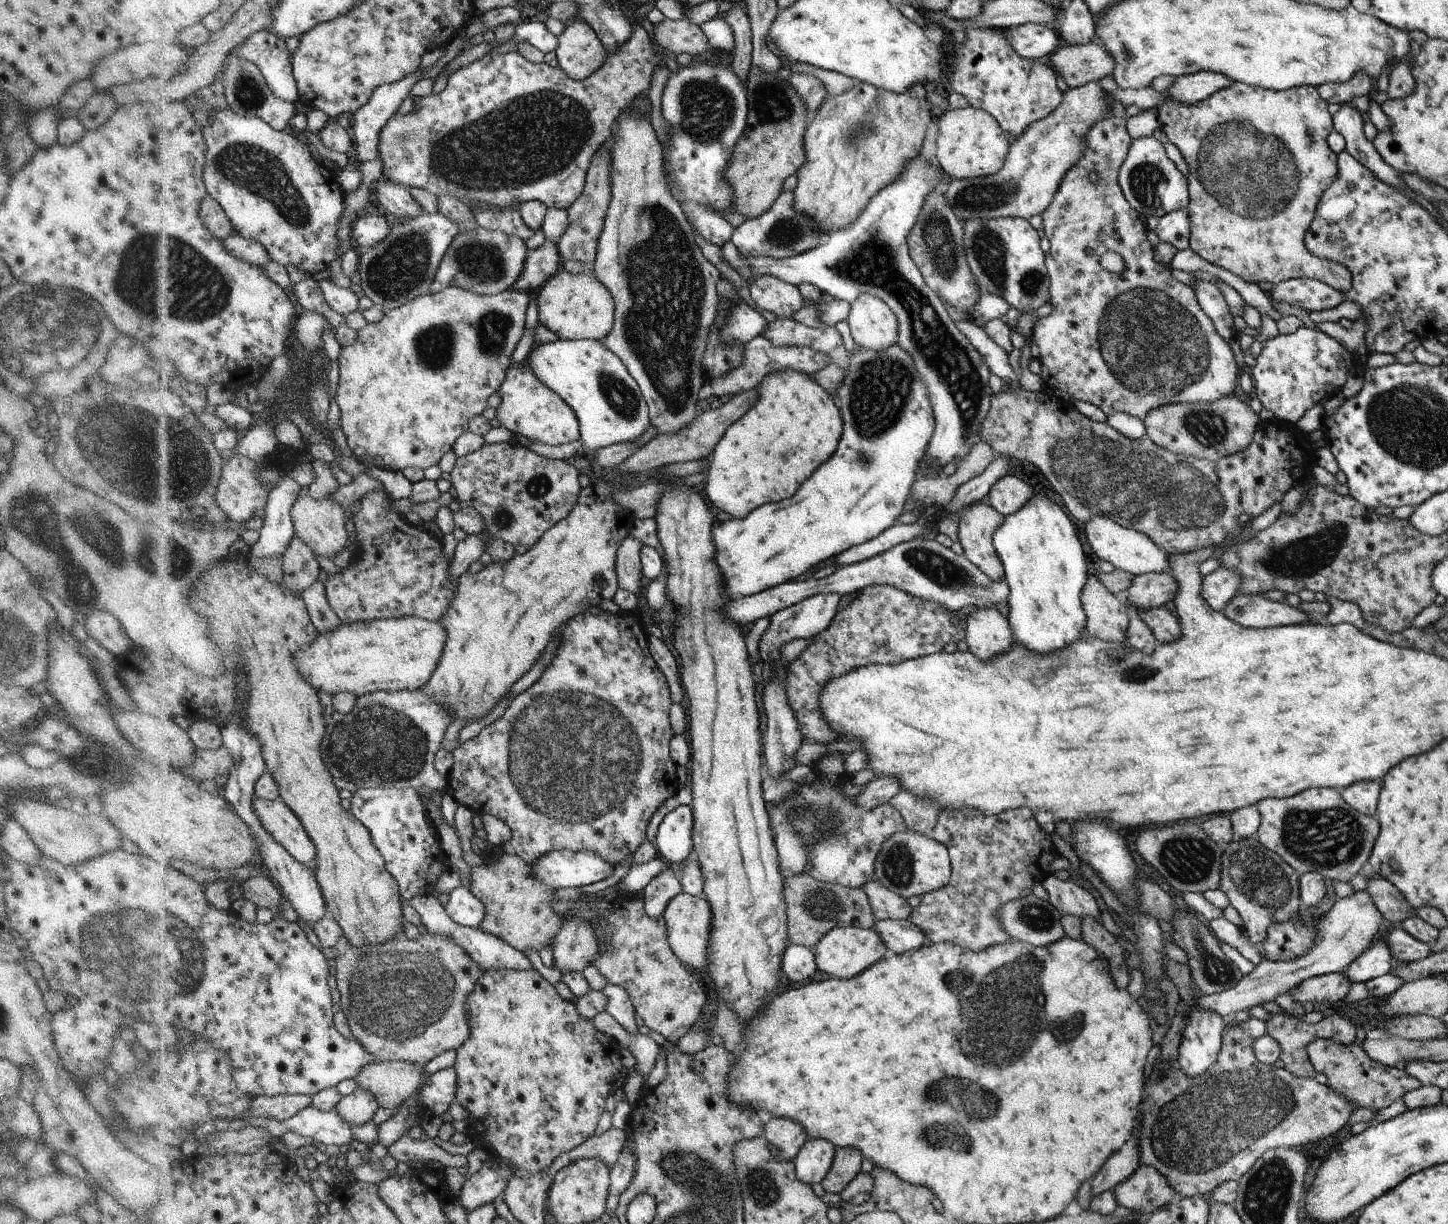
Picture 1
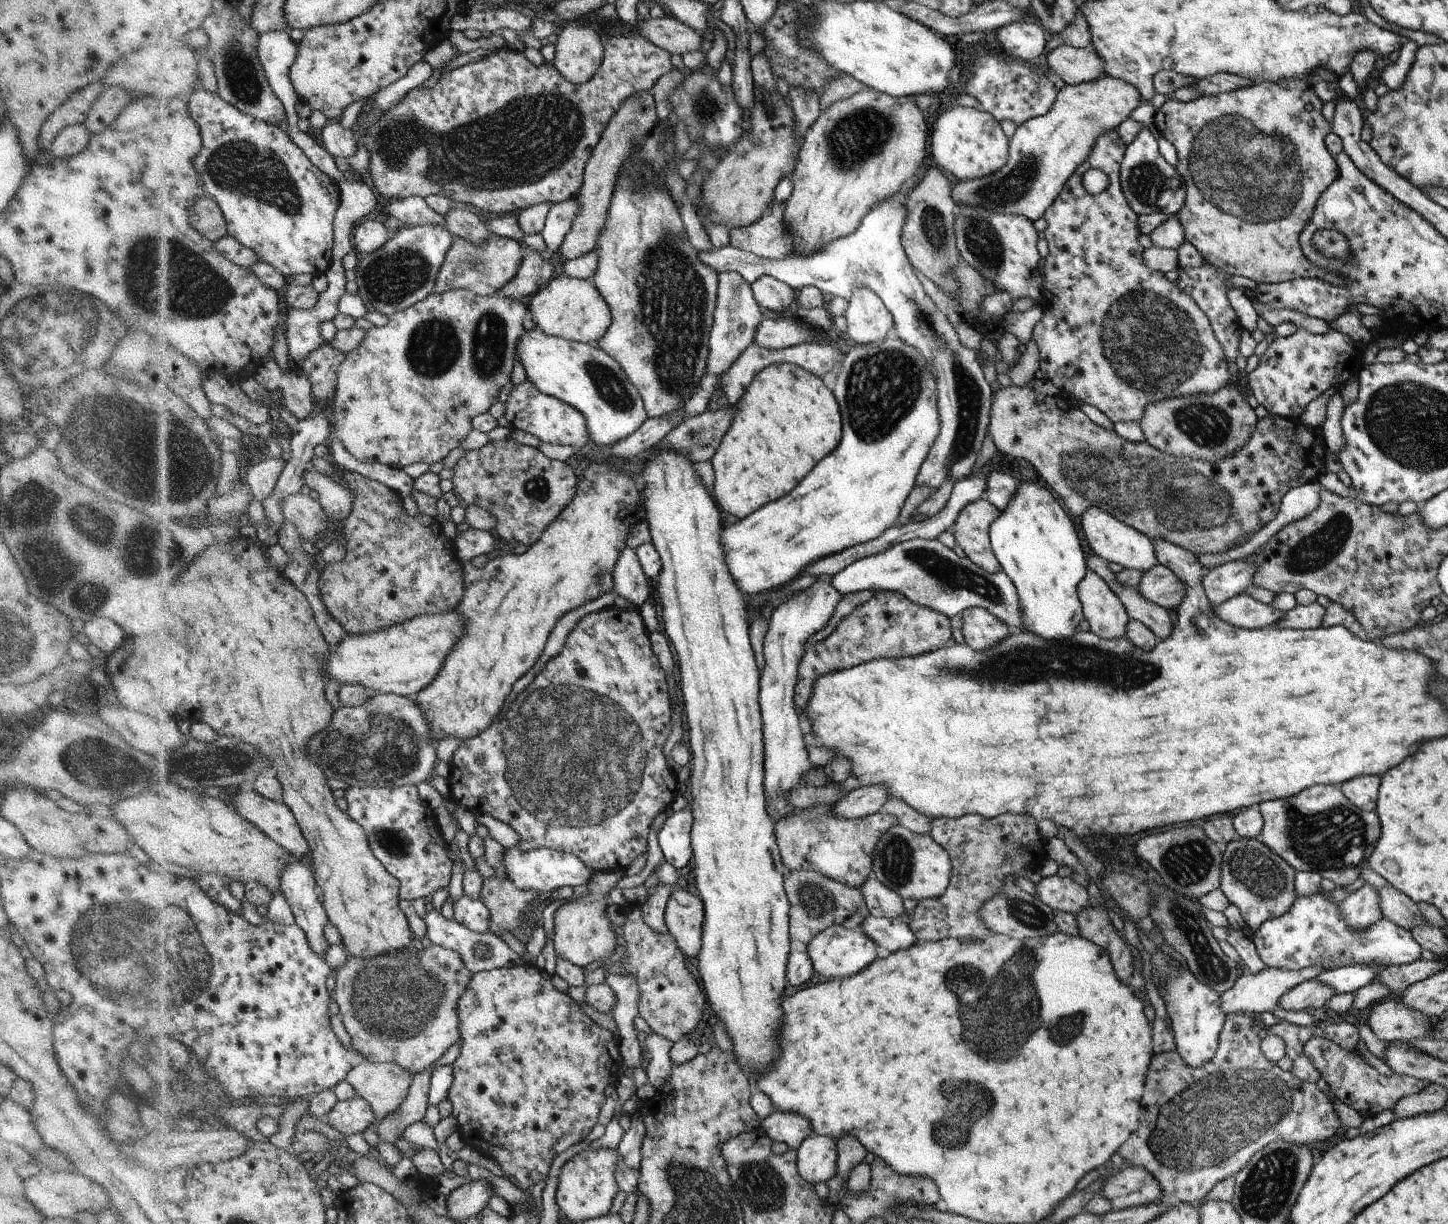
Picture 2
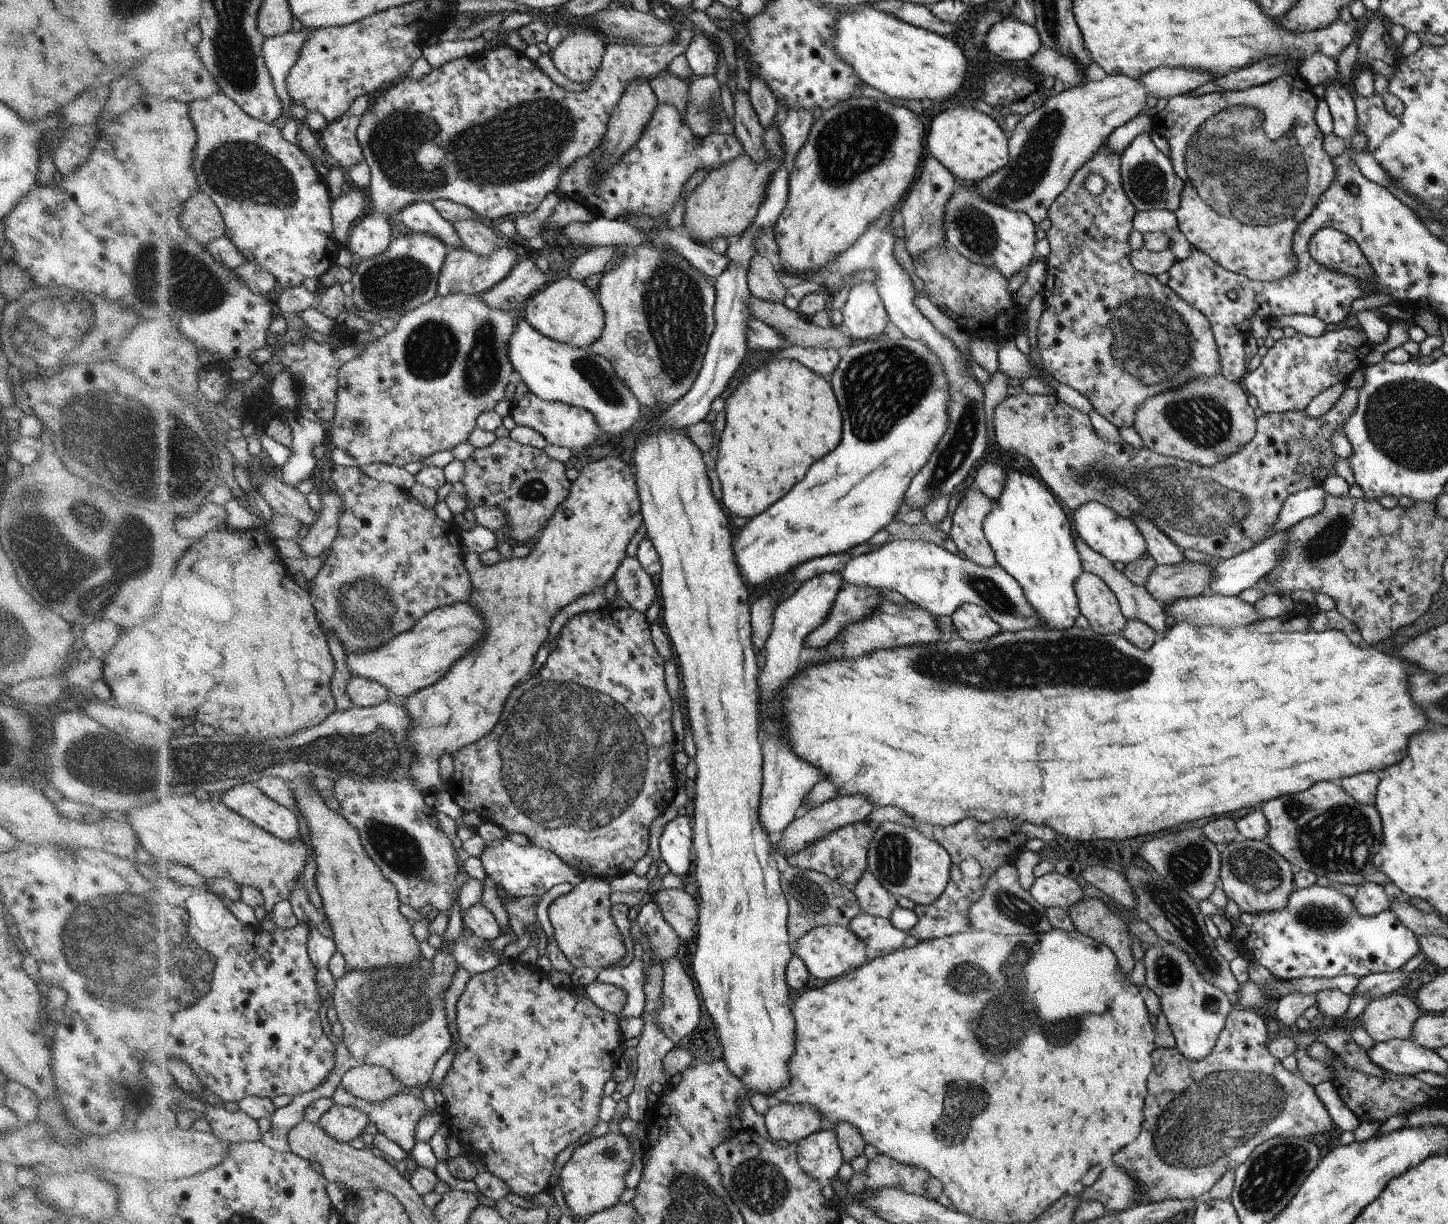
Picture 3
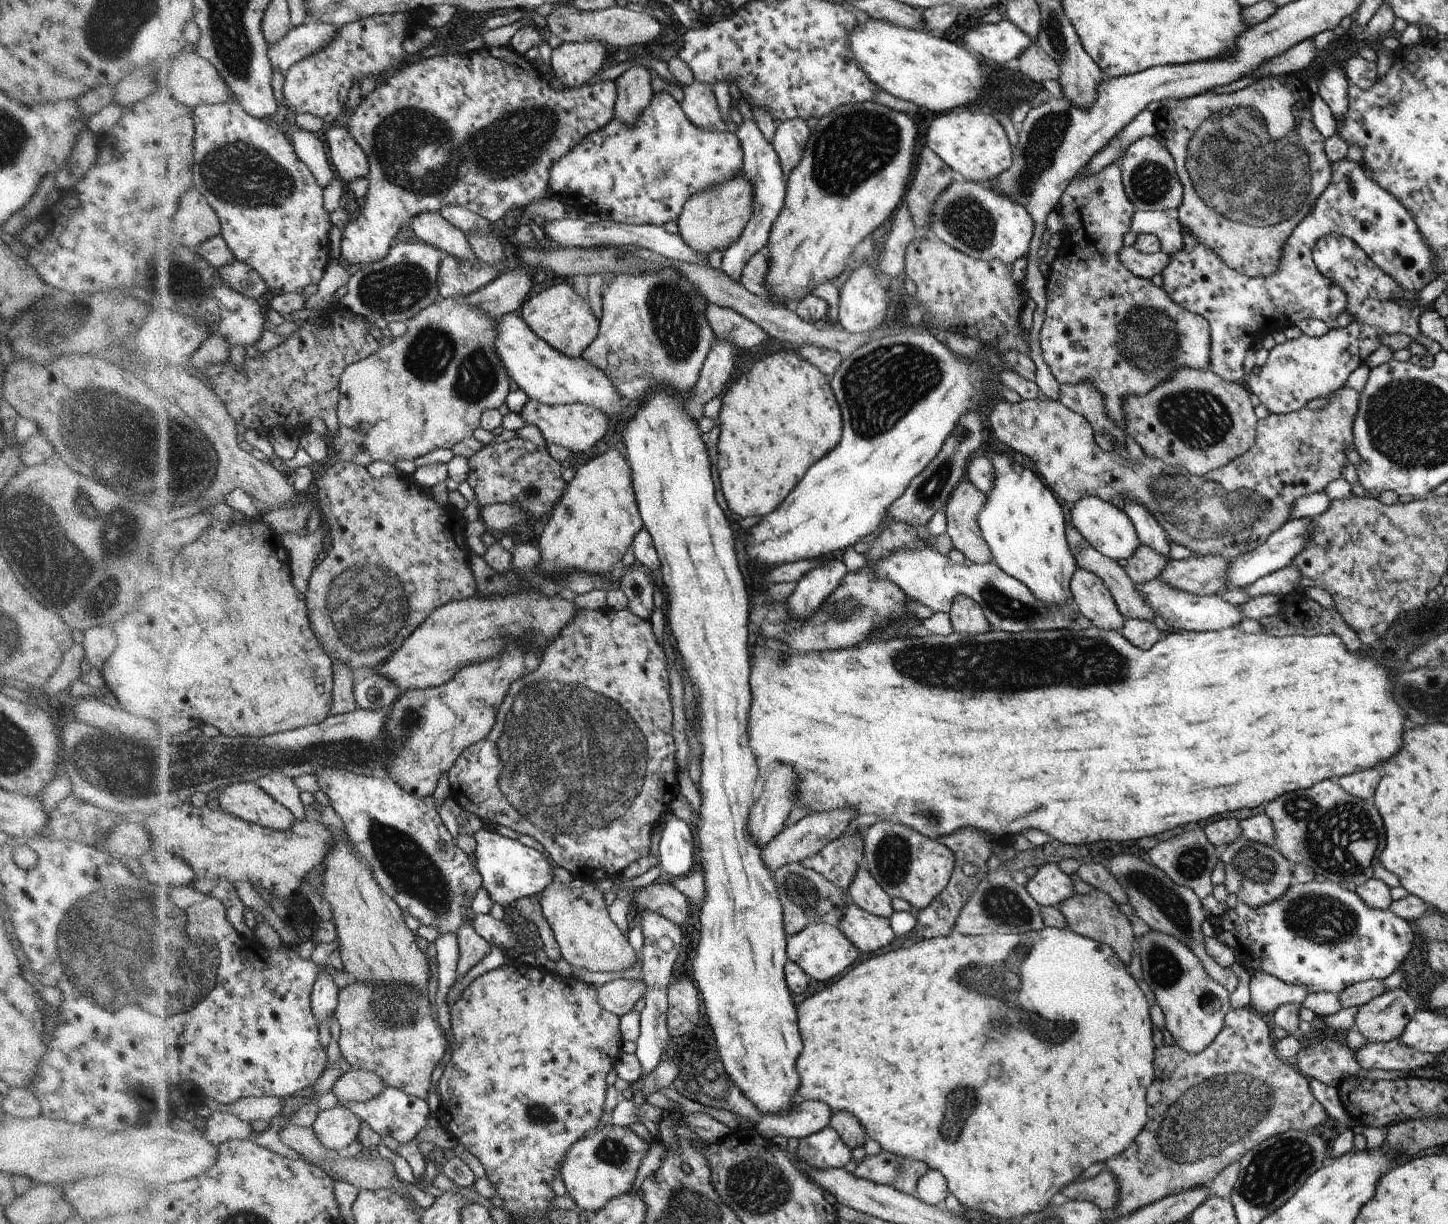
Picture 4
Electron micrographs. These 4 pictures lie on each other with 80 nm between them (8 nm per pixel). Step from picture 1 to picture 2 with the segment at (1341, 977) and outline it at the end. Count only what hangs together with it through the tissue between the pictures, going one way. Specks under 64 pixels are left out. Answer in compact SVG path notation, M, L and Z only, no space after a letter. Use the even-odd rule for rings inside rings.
M1316 980L1301 982L1294 988L1291 988L1286 994L1283 994L1279 1000L1280 1008L1298 1012L1306 1008L1320 1008L1325 1006L1326 1001L1337 992L1325 984Z

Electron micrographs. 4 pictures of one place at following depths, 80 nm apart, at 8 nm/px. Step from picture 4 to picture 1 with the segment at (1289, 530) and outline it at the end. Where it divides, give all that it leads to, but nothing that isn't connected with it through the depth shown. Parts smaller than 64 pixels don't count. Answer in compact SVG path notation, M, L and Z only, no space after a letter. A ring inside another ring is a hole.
M1219 567L1203 578L1202 596L1213 609L1223 612L1239 592L1242 581L1242 575L1237 570Z

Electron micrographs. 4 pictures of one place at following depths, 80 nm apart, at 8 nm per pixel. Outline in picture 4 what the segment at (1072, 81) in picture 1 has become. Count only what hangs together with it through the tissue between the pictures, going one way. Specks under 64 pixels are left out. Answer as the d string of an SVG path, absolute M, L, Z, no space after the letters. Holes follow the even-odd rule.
M1036 42L1020 54L1018 60L1020 72L1034 82L1041 83L1043 80L1056 79L1059 75L1059 66Z

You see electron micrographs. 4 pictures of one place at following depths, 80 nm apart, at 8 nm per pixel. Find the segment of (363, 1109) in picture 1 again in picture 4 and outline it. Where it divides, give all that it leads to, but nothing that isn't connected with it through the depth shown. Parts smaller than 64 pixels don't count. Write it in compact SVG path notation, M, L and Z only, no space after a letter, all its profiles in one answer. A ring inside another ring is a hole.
M338 1106L322 1111L314 1126L317 1137L325 1147L335 1151L348 1151L351 1144L358 1140L362 1130L360 1115L348 1107Z

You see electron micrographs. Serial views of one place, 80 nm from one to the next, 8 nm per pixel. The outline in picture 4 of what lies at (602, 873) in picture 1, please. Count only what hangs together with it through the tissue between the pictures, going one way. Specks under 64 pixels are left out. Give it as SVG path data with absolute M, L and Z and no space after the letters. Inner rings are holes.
M483 828L473 836L476 839L473 856L483 880L481 886L488 892L494 903L502 906L506 914L510 913L511 906L518 899L538 896L556 880L553 876L554 862L541 848L526 846L518 839L510 839Z

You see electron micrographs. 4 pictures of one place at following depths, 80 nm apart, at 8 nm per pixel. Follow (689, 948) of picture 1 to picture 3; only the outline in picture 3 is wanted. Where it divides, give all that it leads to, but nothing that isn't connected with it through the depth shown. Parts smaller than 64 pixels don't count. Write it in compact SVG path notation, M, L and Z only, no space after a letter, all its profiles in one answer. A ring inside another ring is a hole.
M662 887L651 895L651 900L661 910L666 922L675 928L681 942L694 942L700 915L700 906L695 902L697 899L686 893L684 889L667 889L666 887Z

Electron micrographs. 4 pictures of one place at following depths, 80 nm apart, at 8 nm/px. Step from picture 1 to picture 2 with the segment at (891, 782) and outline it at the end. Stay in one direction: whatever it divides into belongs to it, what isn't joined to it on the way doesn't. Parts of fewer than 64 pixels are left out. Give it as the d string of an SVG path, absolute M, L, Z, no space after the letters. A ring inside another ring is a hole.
M865 786L848 791L833 804L833 812L842 819L864 818L880 813L882 805L888 800L889 789Z

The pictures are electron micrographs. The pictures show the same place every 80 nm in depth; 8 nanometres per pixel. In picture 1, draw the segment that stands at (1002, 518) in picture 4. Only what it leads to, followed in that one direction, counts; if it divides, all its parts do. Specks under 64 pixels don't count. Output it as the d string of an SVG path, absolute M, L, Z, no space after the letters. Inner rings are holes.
M1036 491L1017 511L1005 516L993 536L993 547L1001 557L1005 569L1004 578L1010 589L1006 618L1014 627L1015 640L1040 654L1068 647L1070 643L1078 640L1088 623L1081 601L1084 586L1089 578L1086 570L1088 566L1080 540L1076 536L1076 528L1072 520L1064 514L1064 510L1045 493Z

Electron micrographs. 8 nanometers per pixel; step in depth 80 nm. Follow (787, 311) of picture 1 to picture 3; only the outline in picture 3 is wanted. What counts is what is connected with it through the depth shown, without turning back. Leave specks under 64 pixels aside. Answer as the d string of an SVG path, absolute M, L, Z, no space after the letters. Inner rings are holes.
M758 254L754 255L749 262L747 283L752 295L760 300L777 303L784 301L784 294L788 283L780 277L770 260Z

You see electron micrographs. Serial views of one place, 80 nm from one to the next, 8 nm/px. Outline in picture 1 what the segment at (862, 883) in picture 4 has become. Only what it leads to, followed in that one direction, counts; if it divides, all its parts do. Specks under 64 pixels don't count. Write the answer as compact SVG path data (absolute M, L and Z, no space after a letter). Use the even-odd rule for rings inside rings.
M871 878L864 889L877 921L906 920L913 911L905 897L898 896L897 892L886 888L877 878Z

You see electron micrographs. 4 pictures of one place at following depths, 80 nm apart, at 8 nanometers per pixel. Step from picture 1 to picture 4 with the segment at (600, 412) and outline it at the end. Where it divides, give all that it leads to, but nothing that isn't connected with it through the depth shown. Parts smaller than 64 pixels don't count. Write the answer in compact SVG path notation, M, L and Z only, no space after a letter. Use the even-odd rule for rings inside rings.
M514 312L502 315L498 320L500 320L500 327L497 330L500 335L497 336L496 350L508 370L510 380L514 380L528 398L547 405L572 403L594 405L597 409L602 409L610 418L620 412L618 402L623 397L617 392L612 378L605 370L581 356L570 357L560 353L542 340L542 337L538 336L526 321Z

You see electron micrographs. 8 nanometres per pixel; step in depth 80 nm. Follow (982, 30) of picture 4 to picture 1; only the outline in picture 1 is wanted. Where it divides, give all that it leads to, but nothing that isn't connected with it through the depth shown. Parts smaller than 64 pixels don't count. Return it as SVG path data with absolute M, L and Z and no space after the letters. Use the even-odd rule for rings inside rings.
M1024 23L1008 28L1005 33L1016 54L1033 61L1047 59L1051 52L1062 46L1054 26Z

